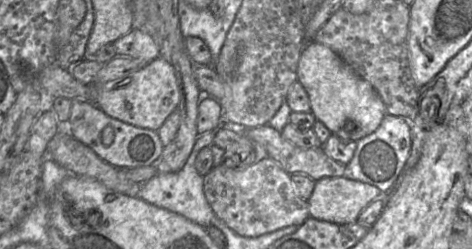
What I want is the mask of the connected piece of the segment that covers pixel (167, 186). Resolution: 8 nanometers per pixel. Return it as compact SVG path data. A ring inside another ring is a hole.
M211 130L203 134L199 134L193 146L191 154L186 163L177 172L158 171L155 176L147 182L141 184L138 197L155 206L178 213L187 219L201 225L205 229L215 226L219 229L219 222L215 218L215 213L211 206L205 201L203 196L204 176L200 175L195 167L195 160L199 151L204 147L213 144L216 130Z

